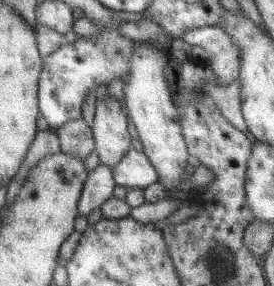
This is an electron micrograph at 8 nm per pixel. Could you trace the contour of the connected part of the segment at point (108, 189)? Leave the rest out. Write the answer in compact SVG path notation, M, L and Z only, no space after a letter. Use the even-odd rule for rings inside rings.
M99 164L84 178L80 195L76 204L77 217L87 216L90 211L100 207L116 188L112 179L112 169Z

